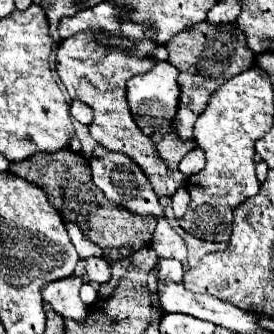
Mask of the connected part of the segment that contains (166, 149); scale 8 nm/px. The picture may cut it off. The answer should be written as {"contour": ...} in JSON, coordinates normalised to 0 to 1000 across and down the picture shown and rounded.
{"contour":[[[609,395],[595,401],[588,425],[573,431],[573,449],[580,449],[580,467],[617,491],[617,503],[646,503],[661,473],[690,455],[719,443],[719,425],[712,419],[661,419],[646,395]]]}

